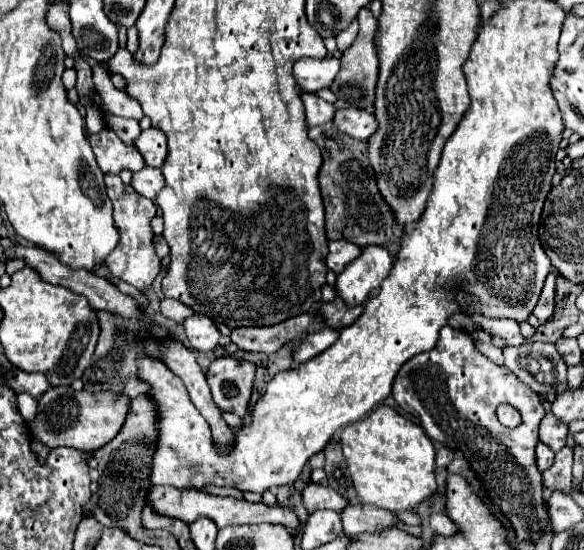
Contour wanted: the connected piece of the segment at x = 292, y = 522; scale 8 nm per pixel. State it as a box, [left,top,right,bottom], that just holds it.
[146,486,298,530]

